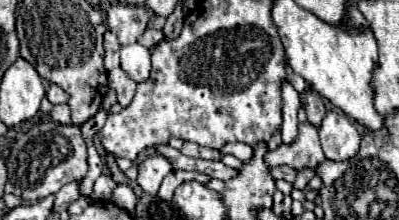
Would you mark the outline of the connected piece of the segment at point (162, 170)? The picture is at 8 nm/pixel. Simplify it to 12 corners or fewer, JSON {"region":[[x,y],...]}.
{"region":[[147,157],[139,165],[137,183],[157,195],[163,177],[171,171],[167,157]]}

